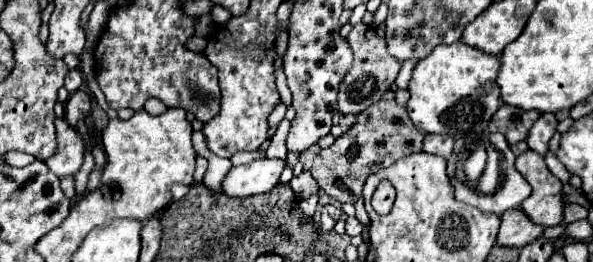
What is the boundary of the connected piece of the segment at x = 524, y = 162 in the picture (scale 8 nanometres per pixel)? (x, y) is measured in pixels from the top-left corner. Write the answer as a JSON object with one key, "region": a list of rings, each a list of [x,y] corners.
{"region":[[[526,150],[516,158],[518,172],[532,186],[530,198],[520,206],[530,220],[542,226],[556,226],[562,222],[562,182],[548,170],[544,156]]]}

